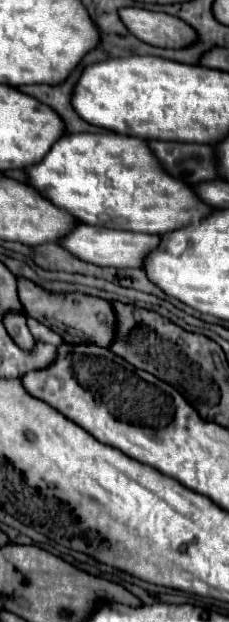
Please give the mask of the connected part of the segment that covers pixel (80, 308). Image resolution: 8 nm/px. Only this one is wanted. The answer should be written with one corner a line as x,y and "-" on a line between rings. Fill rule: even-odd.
17,277
17,287
25,313
51,327
67,343
95,343
101,347
107,347
111,343
115,317
111,305
105,299
85,293
49,293
25,277

